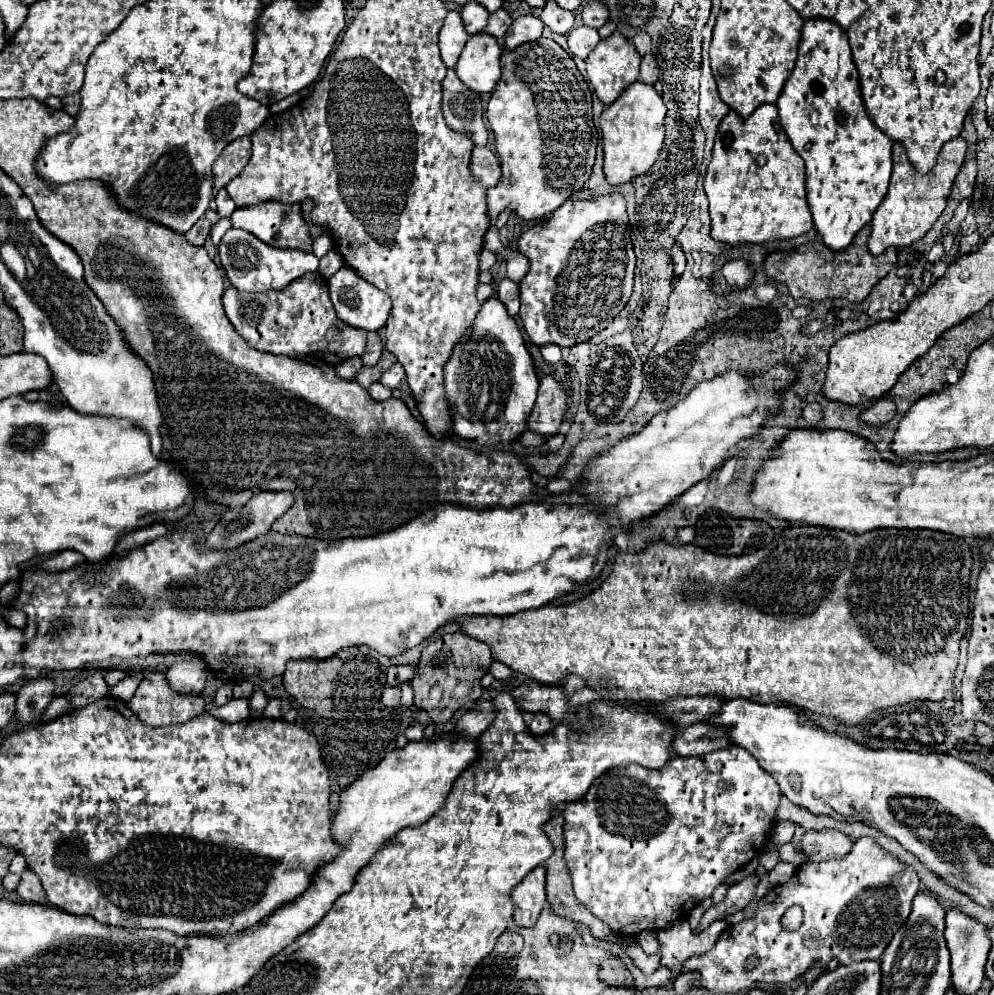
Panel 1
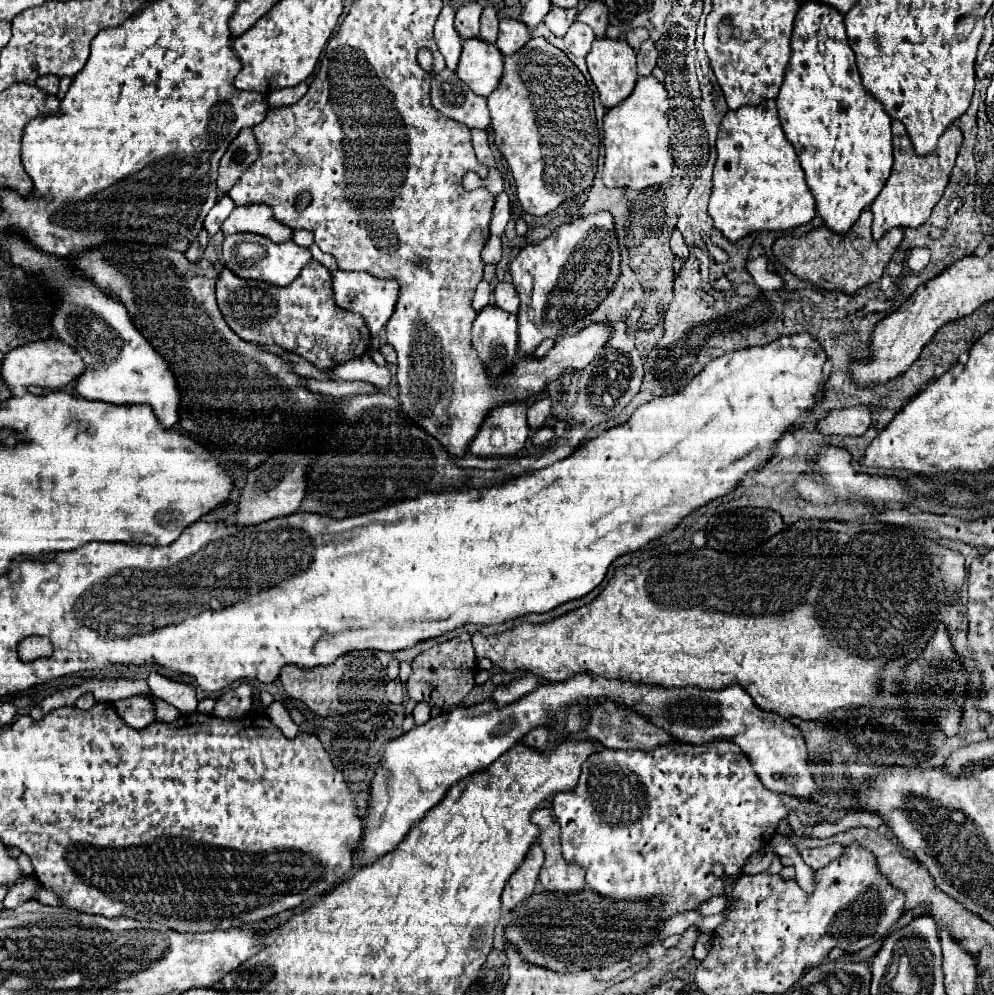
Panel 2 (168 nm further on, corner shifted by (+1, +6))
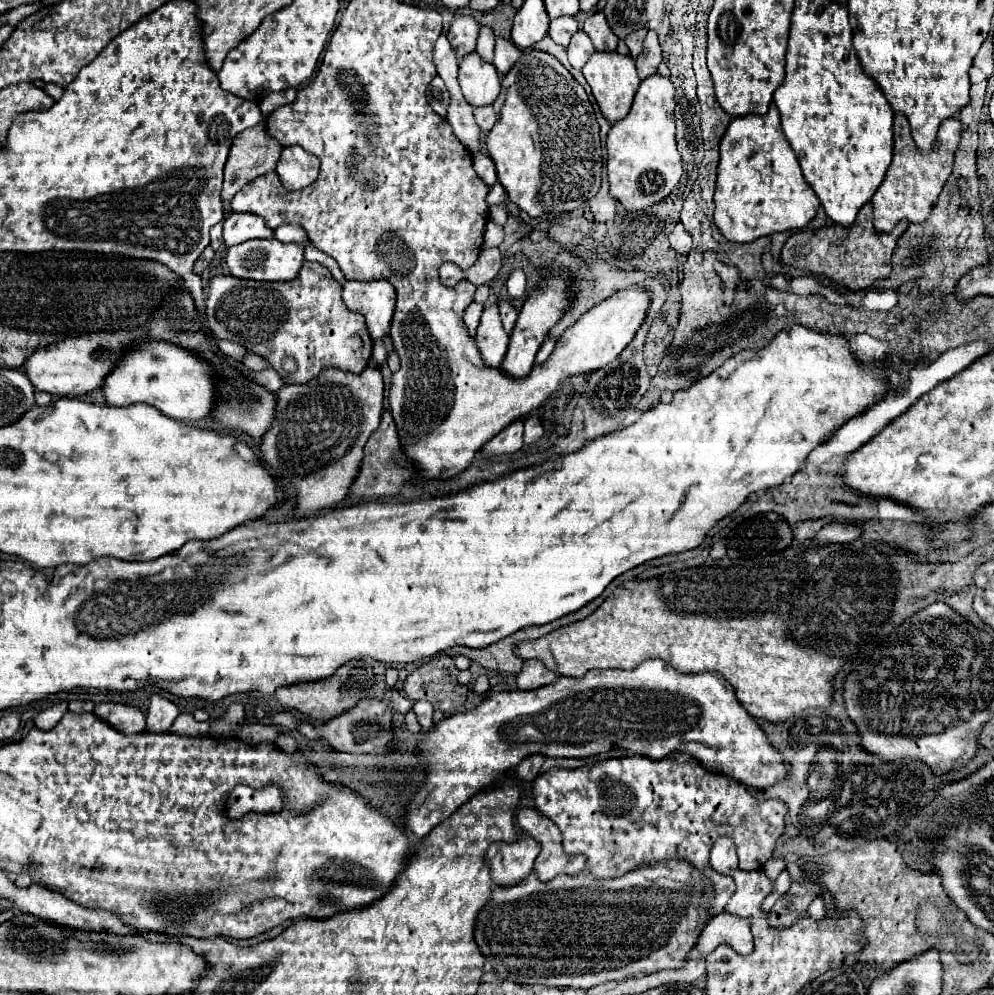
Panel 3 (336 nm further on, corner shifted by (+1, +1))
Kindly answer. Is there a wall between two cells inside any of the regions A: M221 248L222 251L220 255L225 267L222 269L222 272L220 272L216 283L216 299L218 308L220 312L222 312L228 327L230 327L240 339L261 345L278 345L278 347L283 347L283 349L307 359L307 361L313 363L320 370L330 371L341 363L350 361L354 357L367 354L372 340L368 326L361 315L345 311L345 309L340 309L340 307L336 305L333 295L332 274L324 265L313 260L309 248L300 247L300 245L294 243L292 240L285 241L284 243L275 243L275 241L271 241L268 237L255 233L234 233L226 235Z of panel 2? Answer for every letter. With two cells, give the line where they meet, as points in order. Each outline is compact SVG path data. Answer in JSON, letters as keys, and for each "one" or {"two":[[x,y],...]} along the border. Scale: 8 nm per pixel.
{"A":{"two":[[313,260],[289,283],[284,285],[241,278],[225,267]]}}

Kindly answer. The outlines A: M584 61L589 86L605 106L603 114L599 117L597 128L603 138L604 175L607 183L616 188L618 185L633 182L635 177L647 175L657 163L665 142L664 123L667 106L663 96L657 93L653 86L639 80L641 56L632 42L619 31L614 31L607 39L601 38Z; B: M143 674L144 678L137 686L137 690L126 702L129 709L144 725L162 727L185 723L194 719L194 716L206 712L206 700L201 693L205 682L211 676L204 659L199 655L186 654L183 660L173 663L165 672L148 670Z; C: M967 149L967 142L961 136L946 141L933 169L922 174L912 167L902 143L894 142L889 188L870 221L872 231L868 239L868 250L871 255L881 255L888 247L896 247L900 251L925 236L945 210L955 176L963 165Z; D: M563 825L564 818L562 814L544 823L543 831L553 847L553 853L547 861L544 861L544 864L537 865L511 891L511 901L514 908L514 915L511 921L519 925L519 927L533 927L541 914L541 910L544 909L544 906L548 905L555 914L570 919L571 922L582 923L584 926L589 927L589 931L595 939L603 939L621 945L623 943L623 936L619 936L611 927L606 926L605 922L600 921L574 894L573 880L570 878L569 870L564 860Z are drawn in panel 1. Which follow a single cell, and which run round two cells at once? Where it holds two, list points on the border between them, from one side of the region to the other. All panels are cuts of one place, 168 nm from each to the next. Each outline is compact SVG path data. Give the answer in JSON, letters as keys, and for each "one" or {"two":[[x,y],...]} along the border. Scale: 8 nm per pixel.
{"A":{"two":[[638,80],[633,82],[613,102],[605,106]]},"B":{"two":[[164,672],[165,680],[173,690],[181,694],[200,696]]},"C":"one","D":{"two":[[544,864],[544,890],[545,902],[547,904]]}}

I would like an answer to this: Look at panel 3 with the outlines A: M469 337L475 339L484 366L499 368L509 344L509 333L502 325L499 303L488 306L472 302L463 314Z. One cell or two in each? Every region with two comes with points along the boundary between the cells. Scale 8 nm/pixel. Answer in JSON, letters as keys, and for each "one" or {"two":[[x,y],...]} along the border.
{"A":{"two":[[484,305],[475,331],[475,338]]}}

